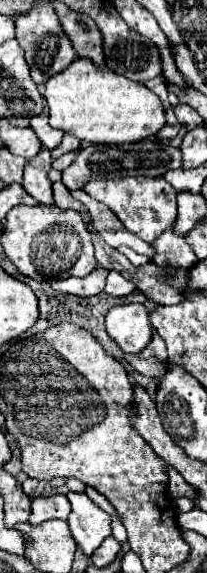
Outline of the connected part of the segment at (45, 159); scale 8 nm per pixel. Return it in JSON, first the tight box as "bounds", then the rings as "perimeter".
{"bounds":[21,148,53,206],"perimeter":[[[41,148],[39,156],[33,156],[31,160],[27,160],[27,168],[23,170],[23,182],[21,182],[25,192],[45,206],[53,204],[51,182],[47,180],[49,168],[51,168],[51,154],[47,148]]]}

